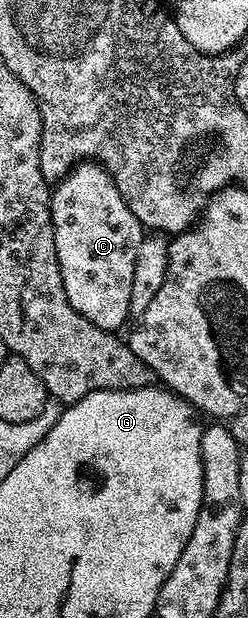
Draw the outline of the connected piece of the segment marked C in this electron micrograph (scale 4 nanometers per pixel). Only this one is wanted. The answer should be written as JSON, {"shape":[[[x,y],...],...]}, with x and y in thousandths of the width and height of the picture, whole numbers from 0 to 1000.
{"shape":[[[319,262],[282,273],[274,283],[230,293],[202,320],[202,345],[218,361],[226,417],[242,424],[242,443],[274,489],[327,511],[355,515],[355,521],[403,528],[423,537],[472,539],[476,529],[528,516],[532,450],[581,380],[573,362],[548,346],[532,346],[516,327],[500,327],[444,280],[391,262]]]}

